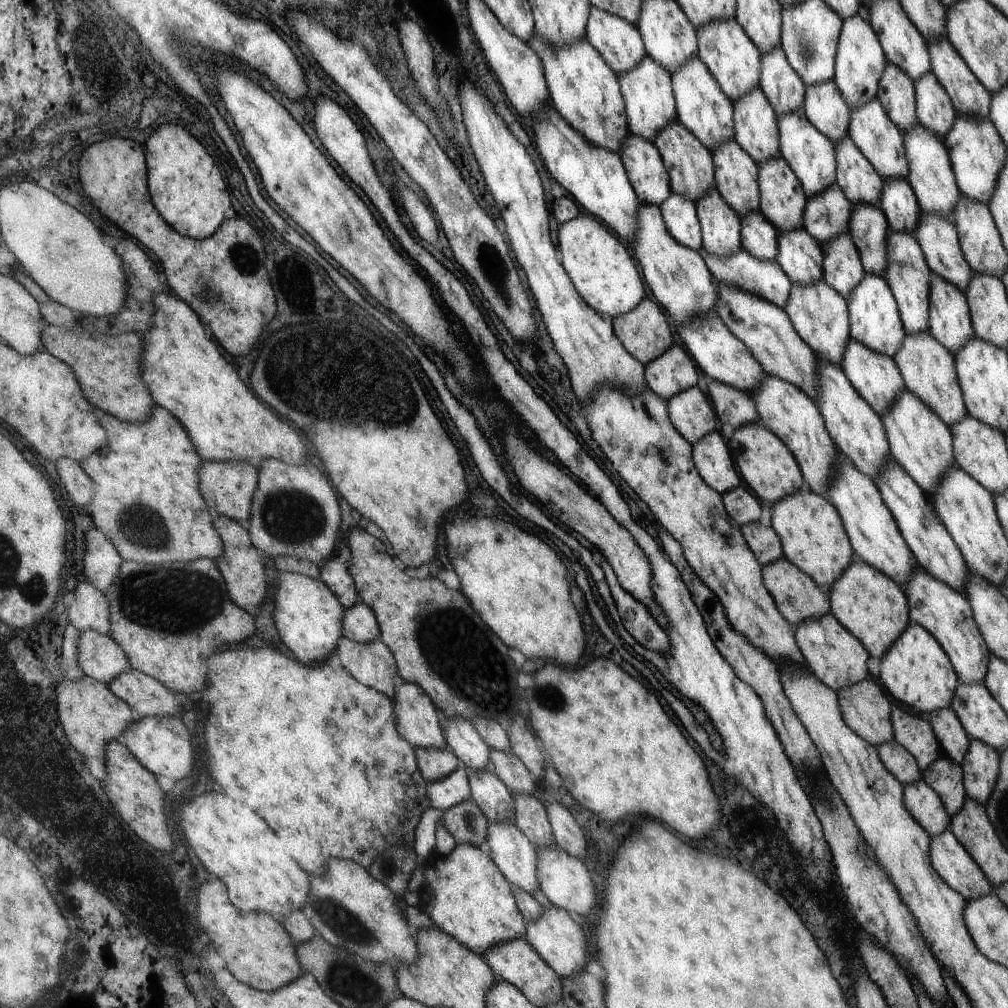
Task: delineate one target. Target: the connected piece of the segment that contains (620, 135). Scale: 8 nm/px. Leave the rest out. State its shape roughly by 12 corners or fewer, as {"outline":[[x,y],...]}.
{"outline":[[535,32],[553,106],[618,153],[631,133],[618,75],[586,37]]}

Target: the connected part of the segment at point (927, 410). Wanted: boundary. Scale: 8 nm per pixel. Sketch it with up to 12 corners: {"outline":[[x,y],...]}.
{"outline":[[906,385],[879,417],[929,496],[955,466],[950,428]]}

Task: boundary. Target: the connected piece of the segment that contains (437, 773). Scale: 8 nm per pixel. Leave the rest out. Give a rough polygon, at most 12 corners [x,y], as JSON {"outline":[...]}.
{"outline":[[416,747],[428,783],[438,782],[461,765],[448,748]]}

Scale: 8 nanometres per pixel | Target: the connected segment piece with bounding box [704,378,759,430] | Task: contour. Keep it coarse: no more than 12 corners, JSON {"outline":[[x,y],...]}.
{"outline":[[710,378],[704,384],[723,428],[759,421],[746,391]]}

